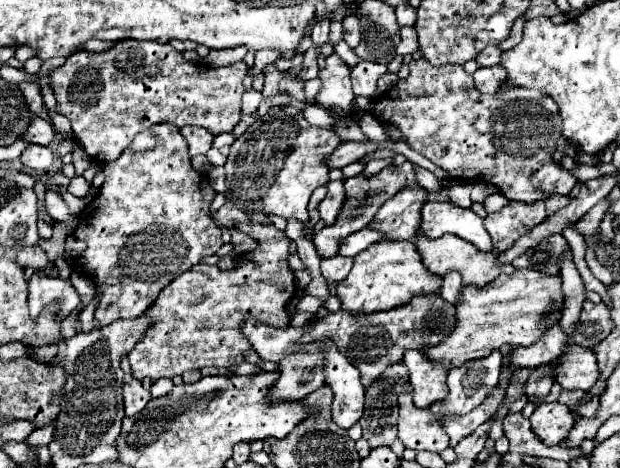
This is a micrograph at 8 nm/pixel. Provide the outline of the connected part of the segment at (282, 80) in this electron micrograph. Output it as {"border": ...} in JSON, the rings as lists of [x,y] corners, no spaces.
{"border":[[[267,64],[263,68],[263,72],[265,72],[265,92],[263,92],[263,96],[275,96],[275,94],[287,92],[288,95],[306,103],[305,82],[297,80],[299,76],[291,76],[287,72],[281,72],[273,64]]]}

